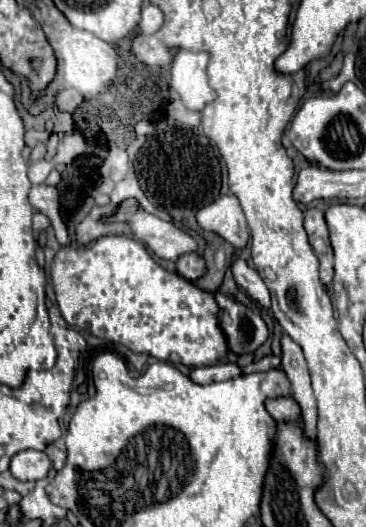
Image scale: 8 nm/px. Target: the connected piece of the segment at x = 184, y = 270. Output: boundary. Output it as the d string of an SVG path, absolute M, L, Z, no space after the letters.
M186 254L182 258L178 258L176 262L178 274L186 280L196 280L206 272L206 262L200 254Z

